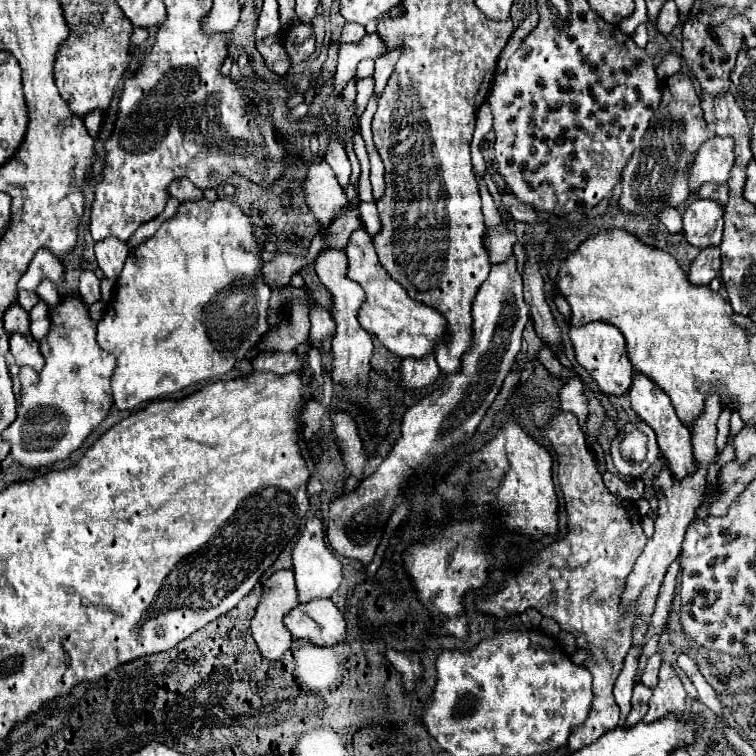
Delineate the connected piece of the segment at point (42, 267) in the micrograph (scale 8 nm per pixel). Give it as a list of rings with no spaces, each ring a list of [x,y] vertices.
[[[48,250],[36,252],[36,256],[32,258],[32,264],[28,266],[28,272],[20,278],[16,292],[34,290],[44,278],[52,280],[54,284],[60,284],[64,278],[64,268],[62,268],[60,260],[56,256],[52,256],[52,252],[48,252]]]

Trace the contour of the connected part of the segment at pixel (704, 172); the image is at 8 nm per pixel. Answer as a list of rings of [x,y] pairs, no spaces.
[[[710,138],[698,152],[688,172],[688,190],[694,194],[702,184],[726,184],[728,174],[734,166],[734,140],[730,138]]]

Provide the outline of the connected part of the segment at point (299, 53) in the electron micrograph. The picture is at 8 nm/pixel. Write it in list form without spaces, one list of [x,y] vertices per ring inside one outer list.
[[[312,24],[292,26],[284,38],[284,46],[294,64],[304,62],[315,51],[315,34]]]

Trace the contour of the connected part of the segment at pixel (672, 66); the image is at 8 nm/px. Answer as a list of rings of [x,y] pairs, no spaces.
[[[670,50],[670,52],[662,58],[662,62],[660,62],[660,66],[656,68],[656,72],[658,72],[658,78],[660,78],[660,80],[666,80],[670,74],[680,72],[680,68],[682,68],[682,58],[680,58],[680,54],[678,54],[676,50]]]

